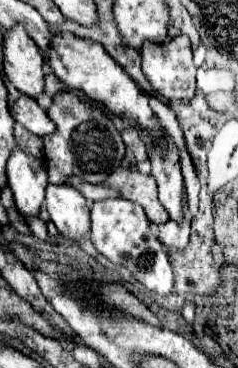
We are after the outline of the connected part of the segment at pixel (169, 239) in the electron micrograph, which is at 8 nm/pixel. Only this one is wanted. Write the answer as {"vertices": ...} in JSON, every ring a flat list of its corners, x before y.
{"vertices":[[185,209,185,219,187,223,183,223,183,227,179,227,177,223,163,223,159,225,159,239,169,247,169,249,185,249,189,243,189,211]]}

